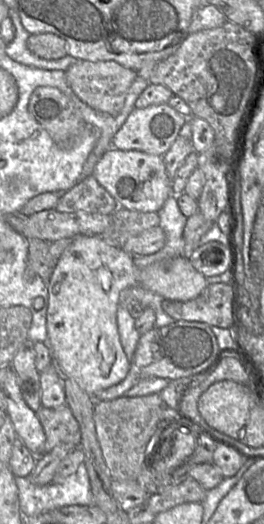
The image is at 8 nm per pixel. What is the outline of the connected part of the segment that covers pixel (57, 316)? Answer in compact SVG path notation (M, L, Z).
M100 235L75 236L59 257L48 285L47 331L52 360L57 360L67 375L94 398L99 391L120 383L131 368L131 360L123 349L117 323L122 291L141 286L160 295L164 300L187 302L197 298L207 285L207 278L185 256L175 256L140 268L134 264L132 255L122 248L110 245Z

